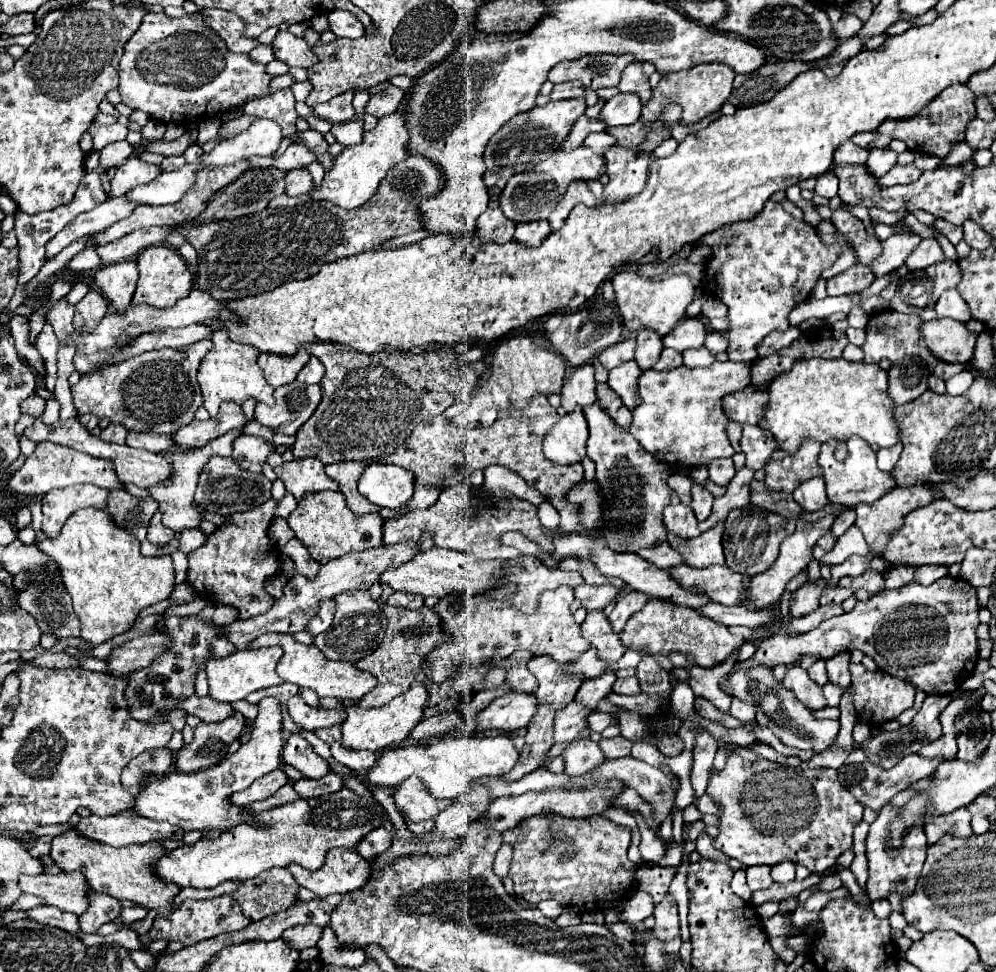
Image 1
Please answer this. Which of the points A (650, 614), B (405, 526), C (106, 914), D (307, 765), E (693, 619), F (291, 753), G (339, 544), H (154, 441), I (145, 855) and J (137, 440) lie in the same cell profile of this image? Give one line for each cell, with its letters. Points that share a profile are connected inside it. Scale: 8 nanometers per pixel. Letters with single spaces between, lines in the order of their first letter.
A E
B
C
D F
G
H J
I

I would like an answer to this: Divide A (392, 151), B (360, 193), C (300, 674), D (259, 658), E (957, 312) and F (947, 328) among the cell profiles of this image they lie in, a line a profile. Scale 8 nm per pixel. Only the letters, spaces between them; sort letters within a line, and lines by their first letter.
A B
C
D
E
F

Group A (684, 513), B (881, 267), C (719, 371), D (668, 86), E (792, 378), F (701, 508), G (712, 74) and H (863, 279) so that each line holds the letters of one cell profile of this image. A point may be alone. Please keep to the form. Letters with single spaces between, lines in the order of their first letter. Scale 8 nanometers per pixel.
A
B
C
D G
E
F
H

